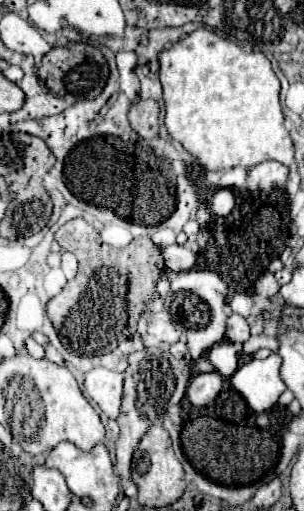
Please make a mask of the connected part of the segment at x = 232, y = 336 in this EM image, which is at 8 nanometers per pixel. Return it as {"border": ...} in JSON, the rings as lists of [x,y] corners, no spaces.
{"border":[[[231,315],[227,319],[227,339],[231,343],[245,343],[249,339],[249,325],[241,315]]]}

